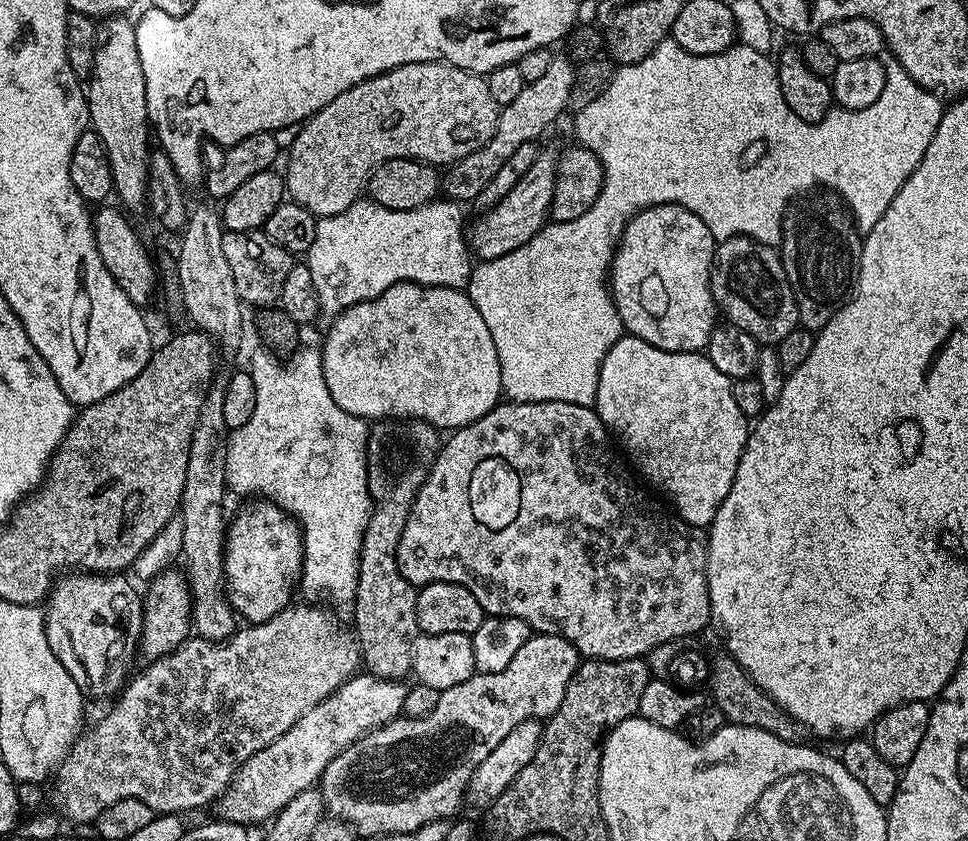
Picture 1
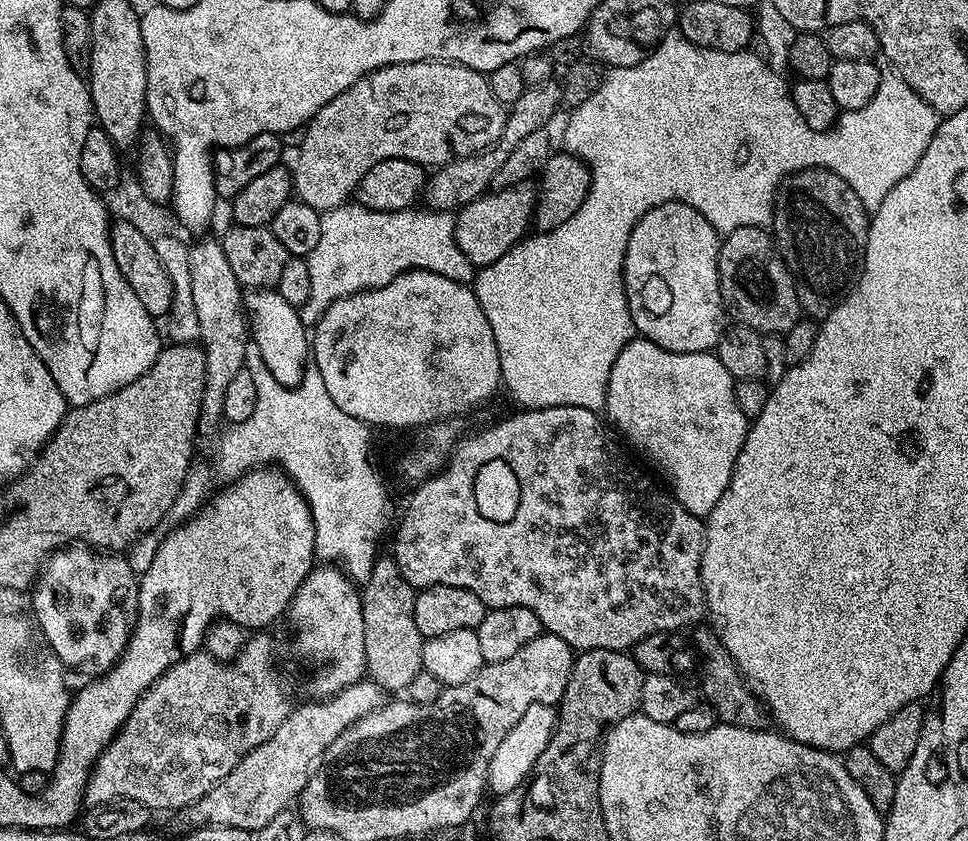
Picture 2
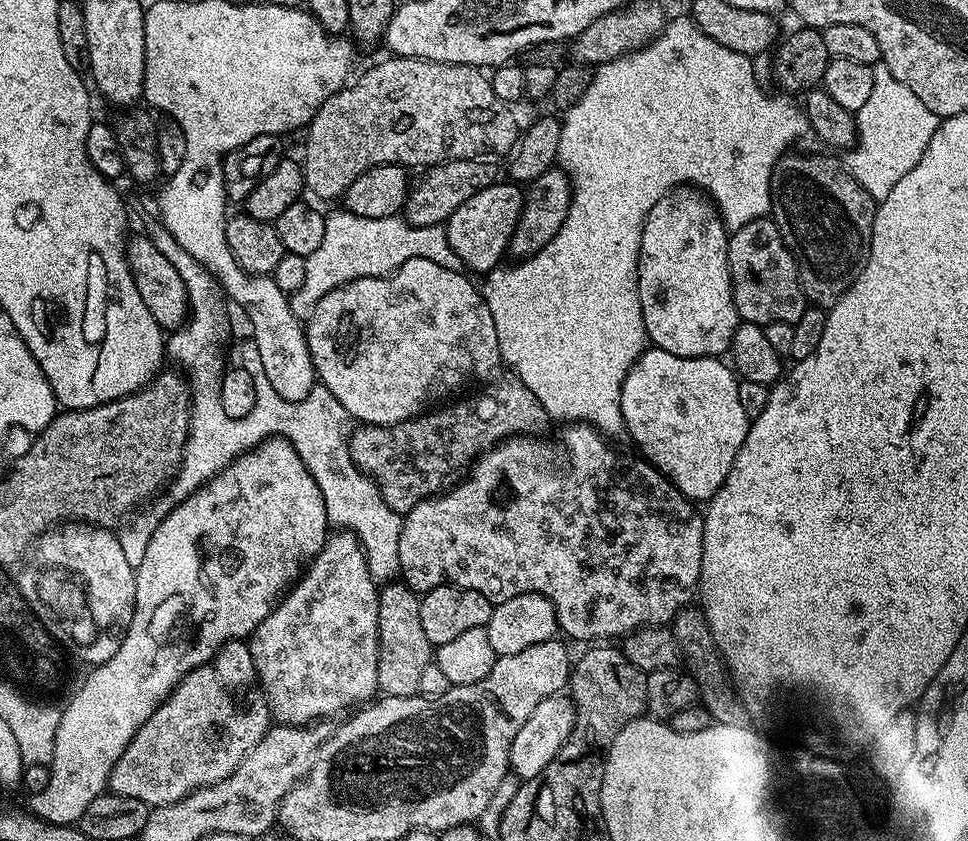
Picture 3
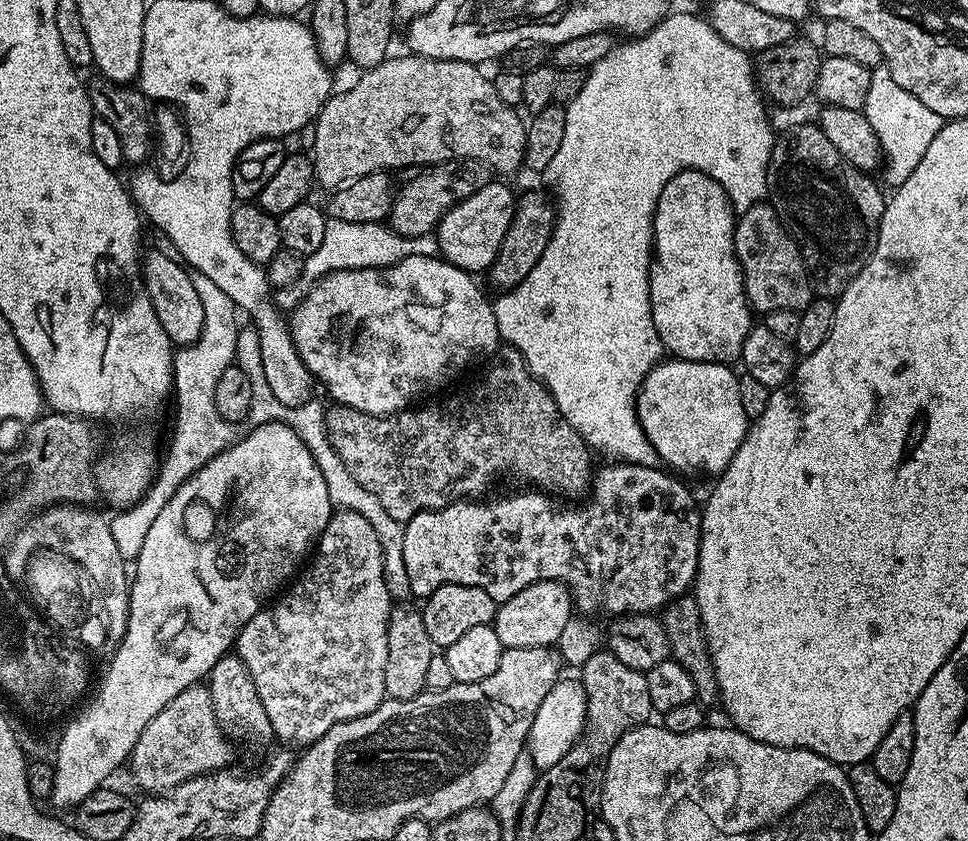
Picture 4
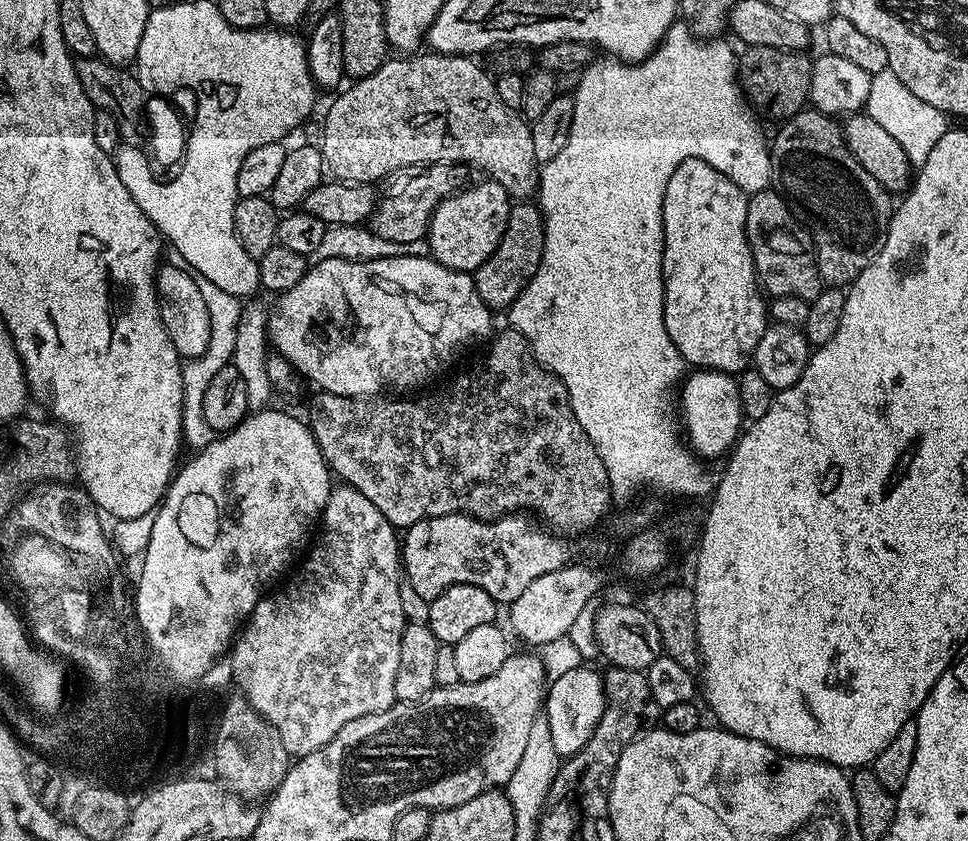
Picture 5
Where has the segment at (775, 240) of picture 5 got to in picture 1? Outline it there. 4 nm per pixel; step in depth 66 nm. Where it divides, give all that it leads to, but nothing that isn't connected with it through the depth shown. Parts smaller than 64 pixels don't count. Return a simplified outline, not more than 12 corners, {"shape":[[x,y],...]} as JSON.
{"shape":[[716,245],[710,290],[731,327],[775,346],[800,322],[775,247]]}

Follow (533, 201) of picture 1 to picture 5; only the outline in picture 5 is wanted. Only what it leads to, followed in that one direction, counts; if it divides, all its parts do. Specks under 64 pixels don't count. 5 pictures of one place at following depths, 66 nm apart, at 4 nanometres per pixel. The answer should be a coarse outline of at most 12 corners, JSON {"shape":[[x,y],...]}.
{"shape":[[485,179],[443,200],[432,259],[475,273],[494,254],[513,201]]}

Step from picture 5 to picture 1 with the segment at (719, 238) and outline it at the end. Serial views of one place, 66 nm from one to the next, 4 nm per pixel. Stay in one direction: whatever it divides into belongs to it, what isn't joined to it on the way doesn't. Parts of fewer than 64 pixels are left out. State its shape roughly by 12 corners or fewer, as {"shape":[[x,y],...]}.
{"shape":[[680,204],[637,212],[615,245],[625,333],[707,349],[717,243]]}

